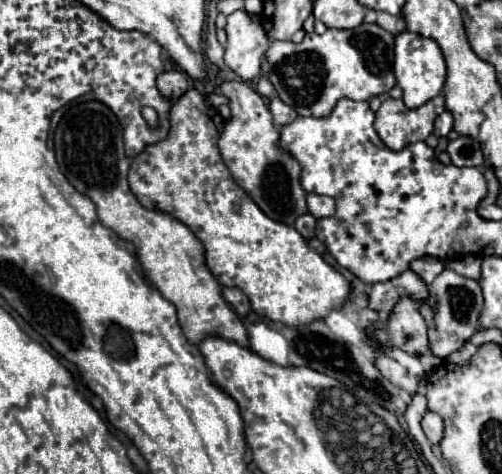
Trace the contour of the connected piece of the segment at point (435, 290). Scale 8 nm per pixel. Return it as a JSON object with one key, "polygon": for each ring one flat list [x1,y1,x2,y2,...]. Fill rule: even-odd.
{"polygon":[[445,268,429,286,429,298,427,298,427,304,423,306,425,322,429,328,429,352,445,360,451,352,463,348,465,340,477,332,475,324,477,324,481,306,483,306,483,296,477,280,465,278,455,270],[429,310,433,312,431,320,429,320]]}

